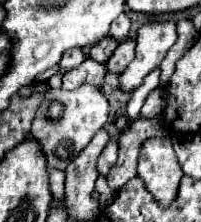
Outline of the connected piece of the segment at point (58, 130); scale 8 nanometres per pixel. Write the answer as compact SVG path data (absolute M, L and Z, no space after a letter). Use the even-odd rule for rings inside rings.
M81 85L79 89L67 91L67 89L47 89L45 91L45 101L43 105L37 109L35 119L31 123L31 135L41 143L41 149L47 157L47 163L55 169L65 169L73 157L77 157L87 143L91 141L91 137L105 125L107 121L107 111L109 111L109 103L105 99L105 95L101 93L101 89L97 87L89 87L89 85ZM49 101L59 101L63 105L63 115L57 121L49 121L47 119L47 109L49 109ZM59 143L67 143L69 145L69 159L61 159L57 155L57 147Z

